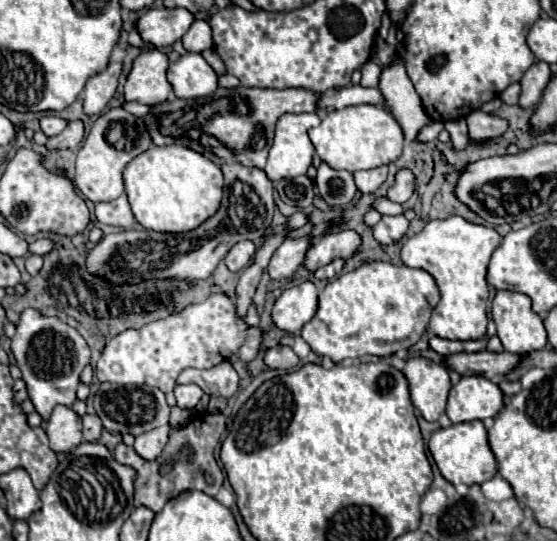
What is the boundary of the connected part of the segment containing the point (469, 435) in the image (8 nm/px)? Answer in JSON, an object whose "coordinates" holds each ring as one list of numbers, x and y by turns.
{"coordinates":[[468,421,468,423,450,425,448,429,438,429,432,435,428,449,434,457,440,473,452,485,460,485,460,483,474,485,474,483,492,479,496,475,496,459,488,447,488,437,486,437,486,429,484,429,482,421]]}

